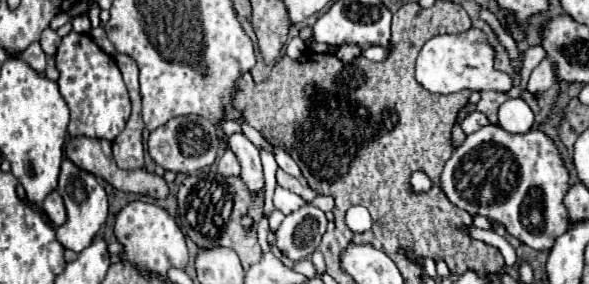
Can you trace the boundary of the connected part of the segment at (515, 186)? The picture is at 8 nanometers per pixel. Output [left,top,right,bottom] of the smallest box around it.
[440,125,570,251]

